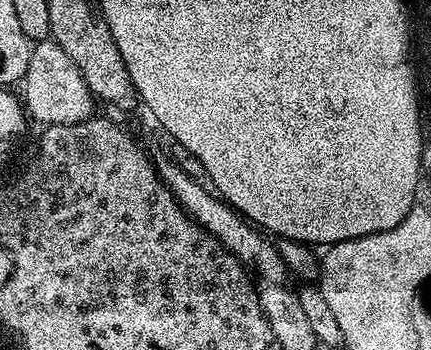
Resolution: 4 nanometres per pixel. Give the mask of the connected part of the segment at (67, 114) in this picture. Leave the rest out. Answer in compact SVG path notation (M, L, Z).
M52 39L39 41L31 48L28 71L20 82L21 89L25 112L31 122L39 121L39 126L71 125L95 116L96 98L90 92L88 83L84 83L76 63L64 55L64 47Z

